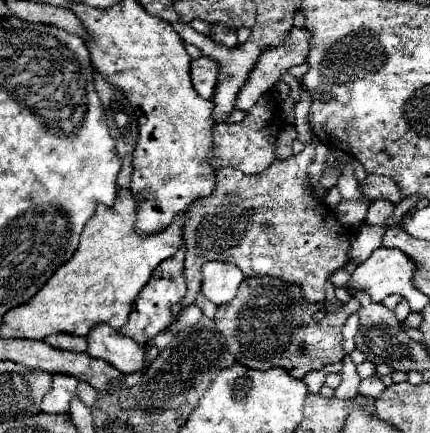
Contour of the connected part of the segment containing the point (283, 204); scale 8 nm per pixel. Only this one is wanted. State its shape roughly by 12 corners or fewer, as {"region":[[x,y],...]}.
{"region":[[296,155],[216,171],[184,213],[184,279],[230,261],[324,301],[350,231],[296,185]]}

